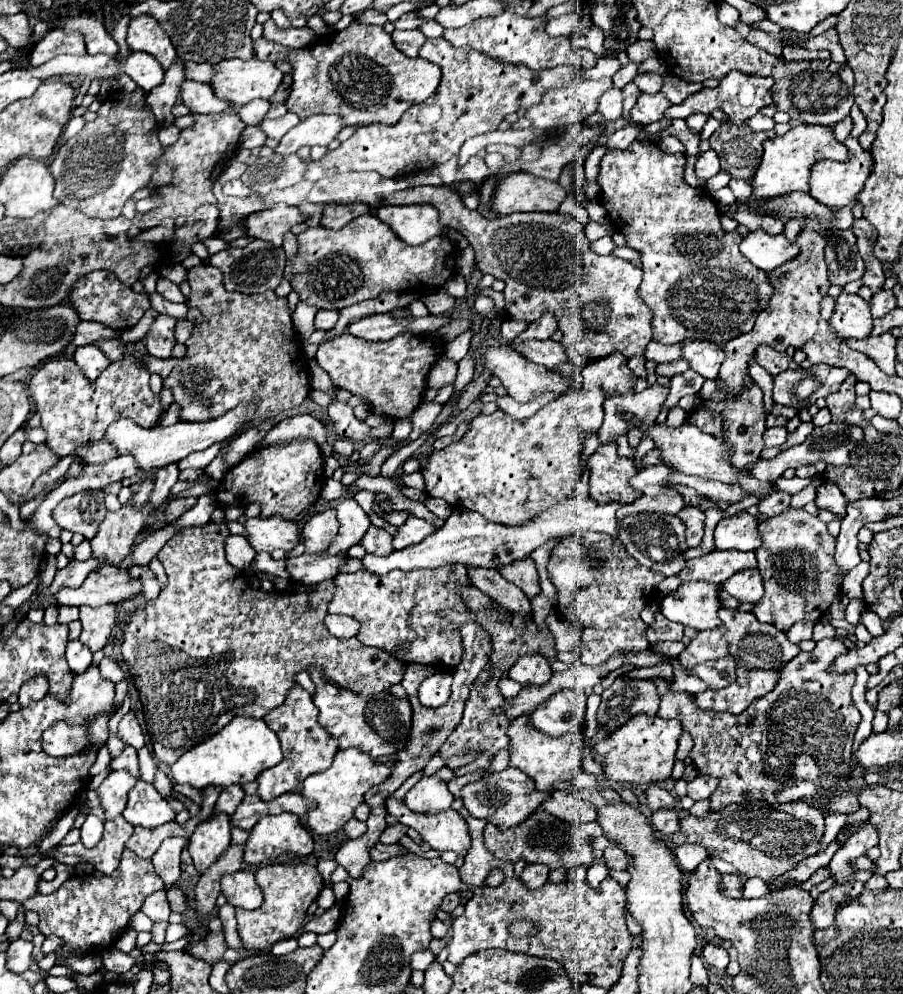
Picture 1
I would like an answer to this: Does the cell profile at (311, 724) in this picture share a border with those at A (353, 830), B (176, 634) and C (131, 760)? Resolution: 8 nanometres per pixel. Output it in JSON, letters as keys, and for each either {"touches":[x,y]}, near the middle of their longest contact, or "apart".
{"A":"apart","B":{"touches":[281,704]},"C":"apart"}

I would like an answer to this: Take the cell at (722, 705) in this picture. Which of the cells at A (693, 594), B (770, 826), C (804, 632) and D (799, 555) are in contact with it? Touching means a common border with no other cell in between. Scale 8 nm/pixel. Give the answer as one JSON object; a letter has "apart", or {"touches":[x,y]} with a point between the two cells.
{"A":{"touches":[716,625]},"B":"apart","C":{"touches":[789,639]},"D":{"touches":[767,622]}}

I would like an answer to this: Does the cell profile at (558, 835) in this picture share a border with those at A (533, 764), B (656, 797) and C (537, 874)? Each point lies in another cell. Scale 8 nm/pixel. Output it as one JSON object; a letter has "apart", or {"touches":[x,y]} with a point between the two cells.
{"A":"apart","B":"apart","C":{"touches":[539,864]}}

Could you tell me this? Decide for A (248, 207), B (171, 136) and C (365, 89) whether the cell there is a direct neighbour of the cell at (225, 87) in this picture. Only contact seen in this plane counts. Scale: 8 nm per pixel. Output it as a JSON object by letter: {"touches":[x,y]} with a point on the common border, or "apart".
{"A":"apart","B":"apart","C":{"touches":[264,59]}}

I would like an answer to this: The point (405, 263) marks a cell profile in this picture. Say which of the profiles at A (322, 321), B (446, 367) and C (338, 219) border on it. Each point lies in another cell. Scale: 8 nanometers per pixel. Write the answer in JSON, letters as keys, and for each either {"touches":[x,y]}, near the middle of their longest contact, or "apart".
{"A":{"touches":[330,309]},"B":"apart","C":{"touches":[347,222]}}

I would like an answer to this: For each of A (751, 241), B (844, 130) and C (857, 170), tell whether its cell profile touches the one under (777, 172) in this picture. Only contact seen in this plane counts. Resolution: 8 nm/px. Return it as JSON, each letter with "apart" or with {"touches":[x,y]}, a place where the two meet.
{"A":"apart","B":{"touches":[835,136]},"C":{"touches":[829,159]}}

